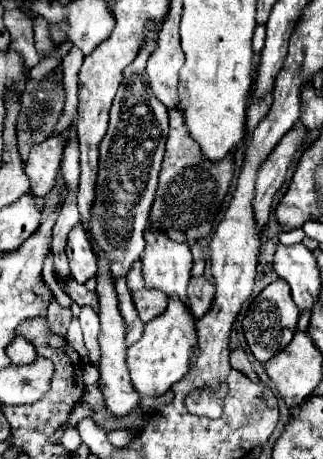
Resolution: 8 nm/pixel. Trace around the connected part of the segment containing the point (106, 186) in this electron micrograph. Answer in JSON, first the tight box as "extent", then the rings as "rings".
{"extent":[90,30,168,280],"rings":[[[156,30],[150,32],[146,46],[138,52],[136,60],[124,70],[122,86],[118,88],[110,110],[110,126],[100,144],[100,170],[90,218],[90,236],[92,242],[98,242],[98,248],[106,254],[114,280],[128,274],[128,270],[140,258],[146,246],[144,230],[150,206],[154,202],[158,172],[164,158],[168,108],[162,106],[158,98],[154,98],[148,86],[148,74],[144,70],[148,56],[154,50],[156,36]]]}

